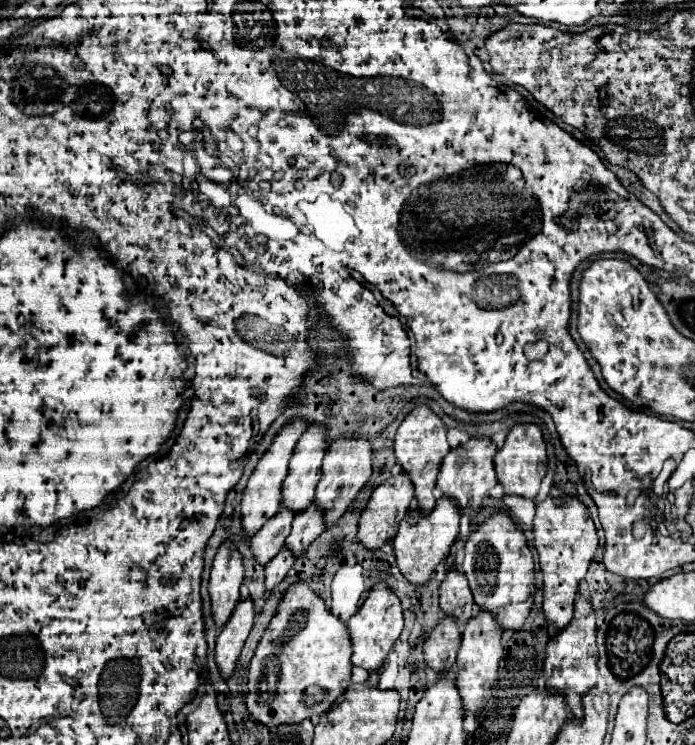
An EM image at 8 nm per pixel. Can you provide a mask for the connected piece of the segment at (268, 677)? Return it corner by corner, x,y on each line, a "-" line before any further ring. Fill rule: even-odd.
298,581
290,587
286,597
280,603
278,613
270,621
252,661
248,675
248,693
246,693
246,709
256,723
266,727
278,725
294,725
314,715
326,713
348,689
352,675
352,643
346,631
346,625
338,621
332,613
328,613
324,601
304,583

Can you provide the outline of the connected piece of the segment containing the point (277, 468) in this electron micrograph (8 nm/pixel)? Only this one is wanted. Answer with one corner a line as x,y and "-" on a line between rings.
292,419
288,425
284,425
284,429
274,437
270,449
266,455
260,457
258,465
256,465
256,471
252,473
246,489
244,489
244,497
242,497
242,511
240,511
240,517
242,517
242,537
244,539
250,539
254,537
262,525
274,517
278,511
280,511
280,485
286,477
286,467
288,467
288,457
292,457
292,449
296,445
296,441
300,439
300,435
304,433
304,429
308,427
306,421
302,419

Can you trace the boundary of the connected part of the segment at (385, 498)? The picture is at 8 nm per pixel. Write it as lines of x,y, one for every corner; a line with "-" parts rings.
400,473
396,477
390,477
388,481
384,481
380,487
376,487
372,491
372,497
366,505
366,509
360,515
360,527
358,527
358,541
366,547
366,549
380,549
386,541
392,541
398,533
398,525
404,519
404,515
410,509
410,503
414,499
414,489
412,489
412,481
408,479
406,473

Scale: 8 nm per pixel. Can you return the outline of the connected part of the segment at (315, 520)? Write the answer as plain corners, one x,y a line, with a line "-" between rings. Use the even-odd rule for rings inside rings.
314,505
306,509
300,515
294,515
292,521
292,533
286,537
286,547
294,557
300,557
308,551
310,543
316,541
316,537
324,533
324,525
320,525
320,513
316,513

